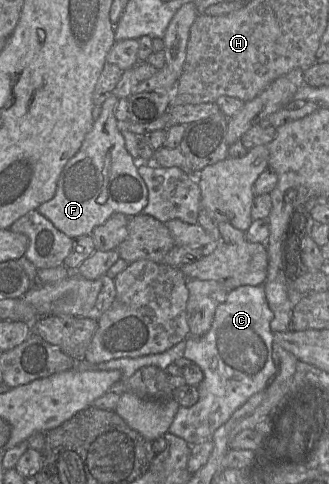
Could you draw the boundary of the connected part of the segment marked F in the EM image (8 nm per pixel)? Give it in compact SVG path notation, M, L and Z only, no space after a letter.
M112 93L101 105L102 112L94 121L92 129L86 134L80 150L67 162L61 172L55 196L42 203L37 209L58 230L72 239L91 235L95 227L105 223L114 213L122 213L129 218L141 214L148 203L147 186L138 173L137 161L125 147L124 136L120 128L121 123L115 117L118 100L117 96Z

